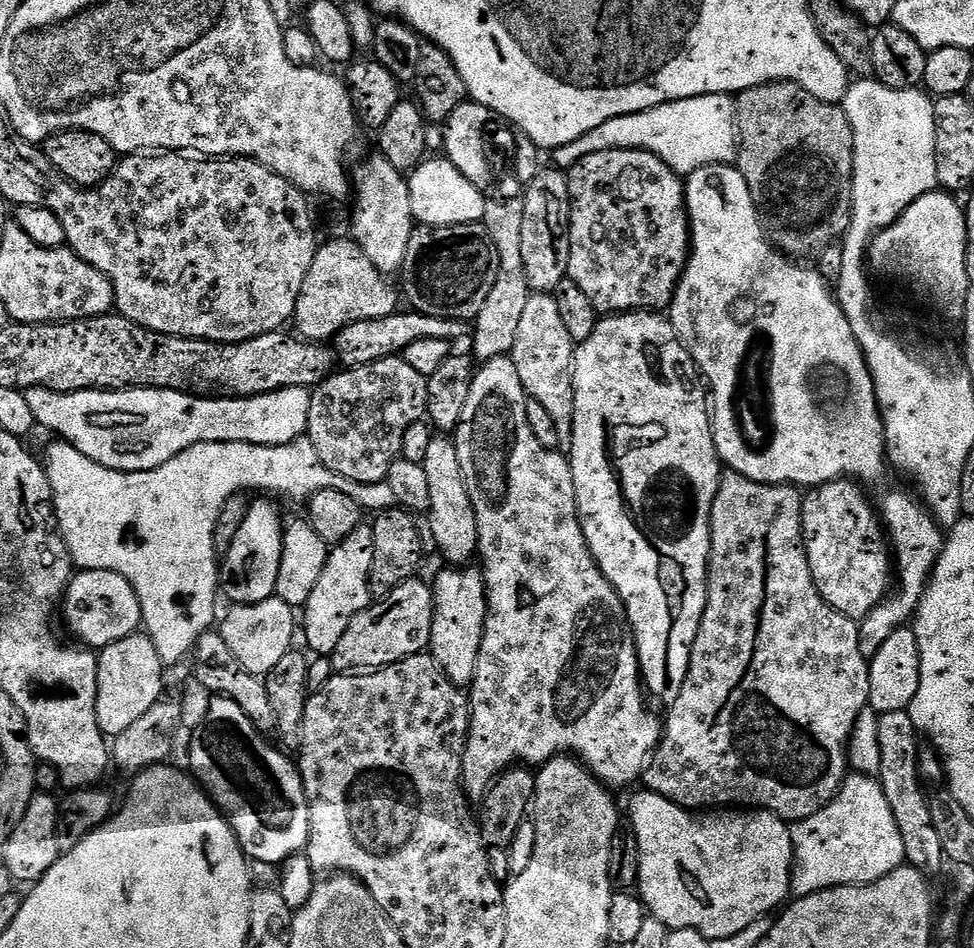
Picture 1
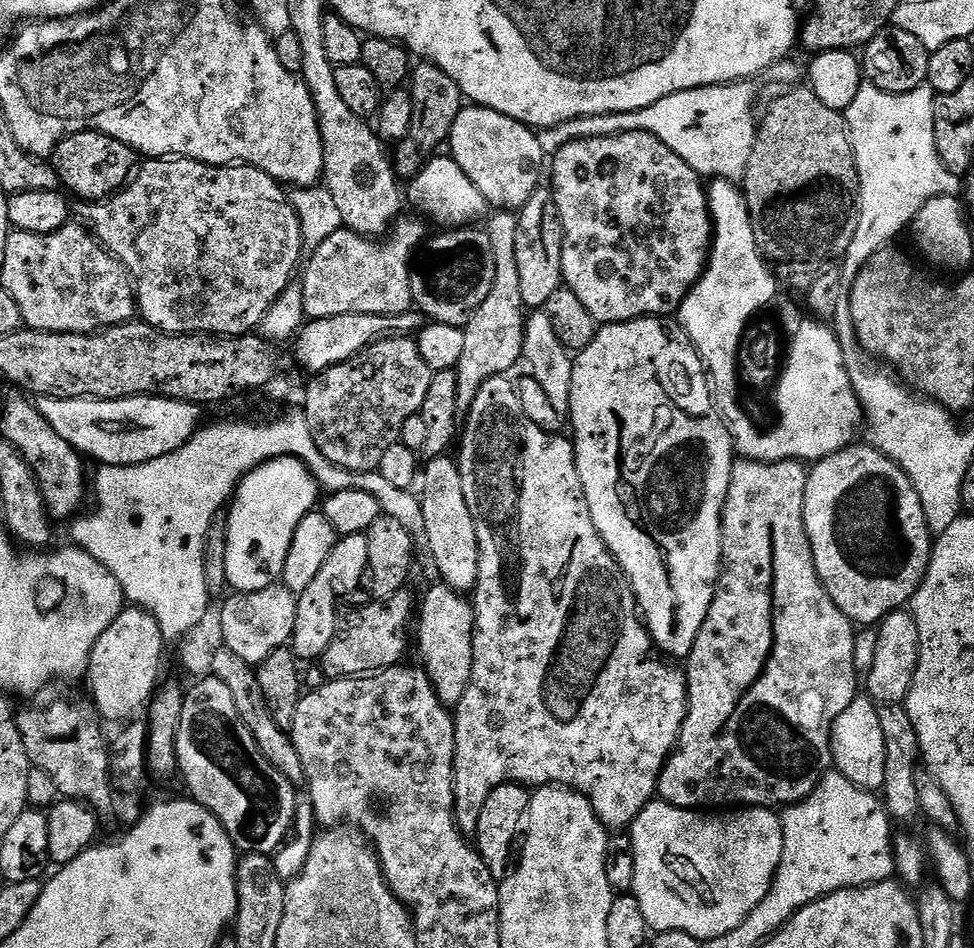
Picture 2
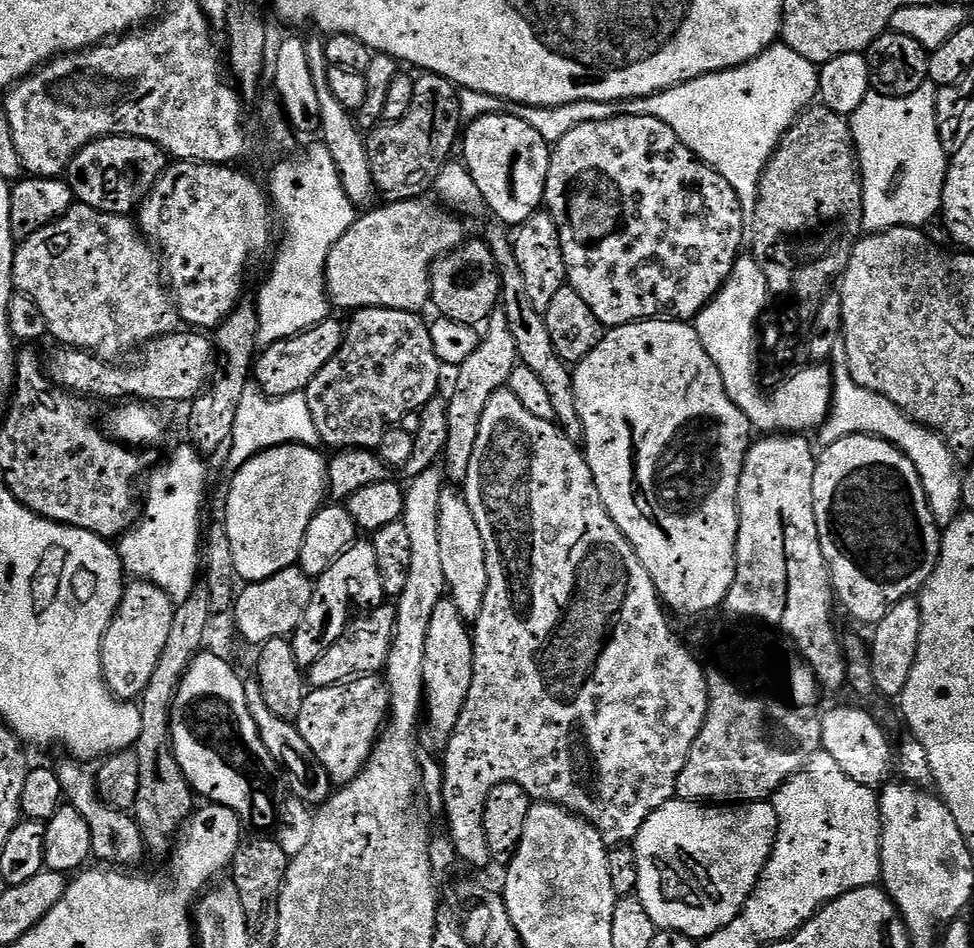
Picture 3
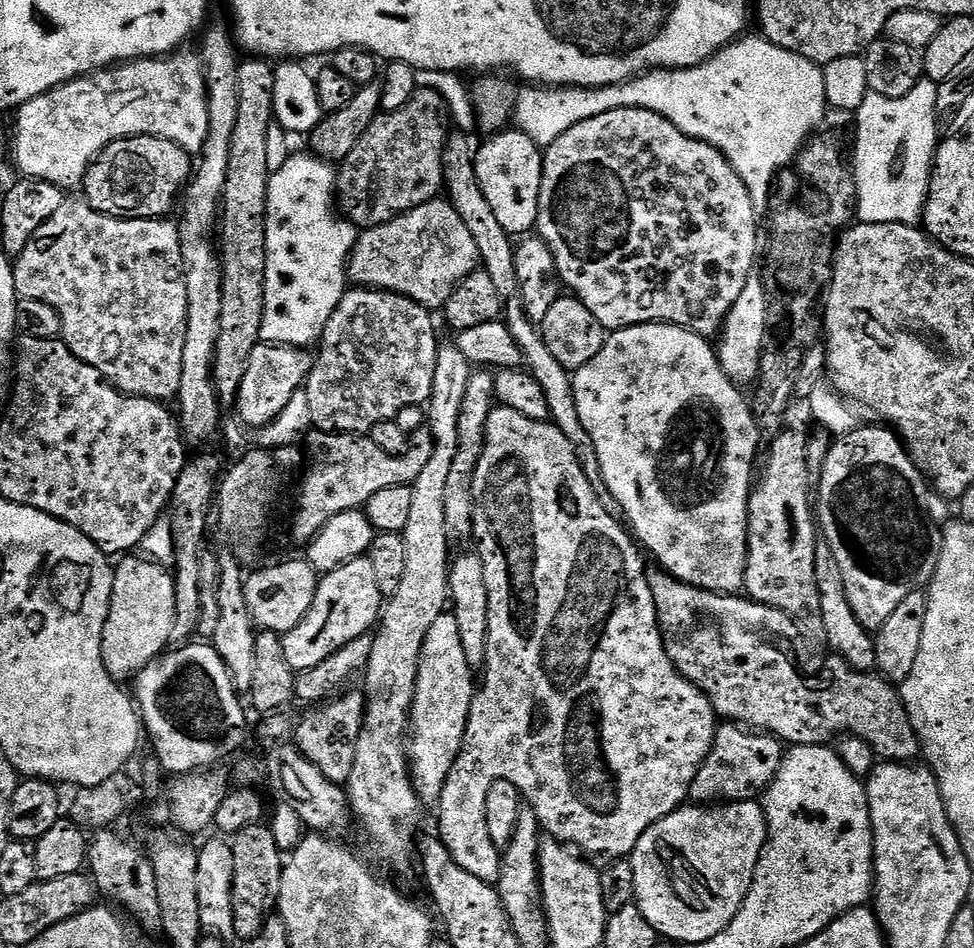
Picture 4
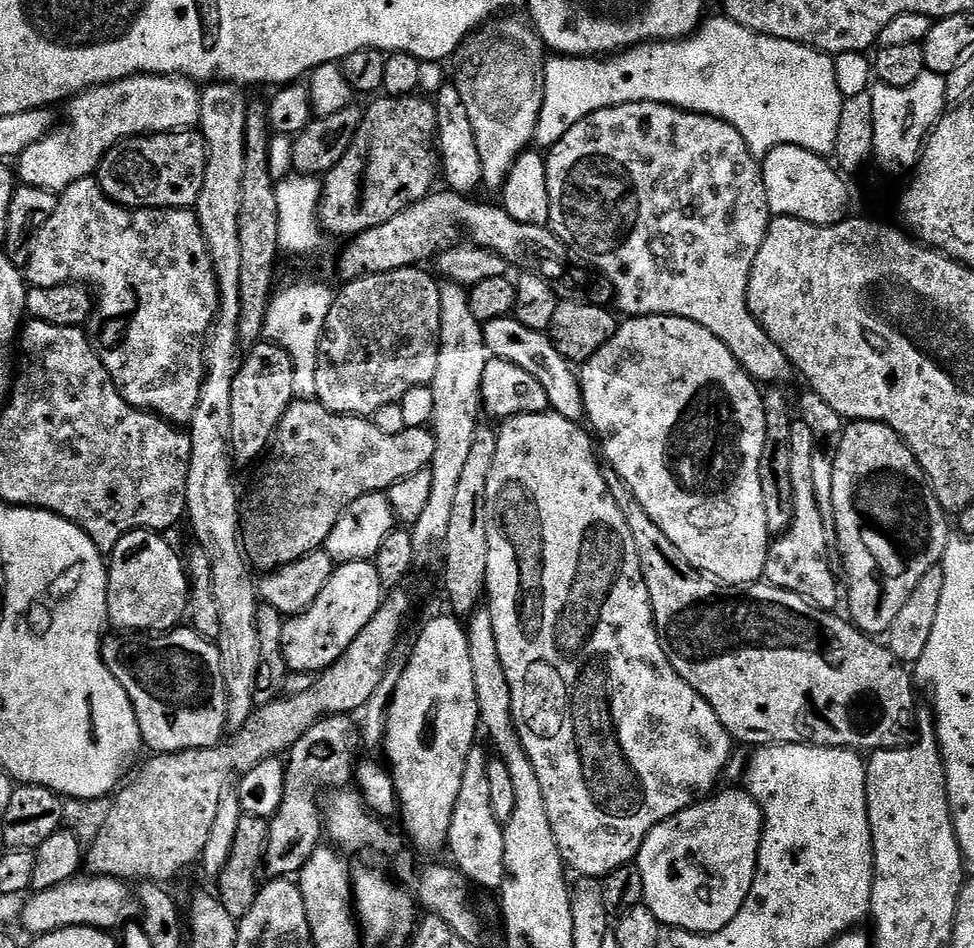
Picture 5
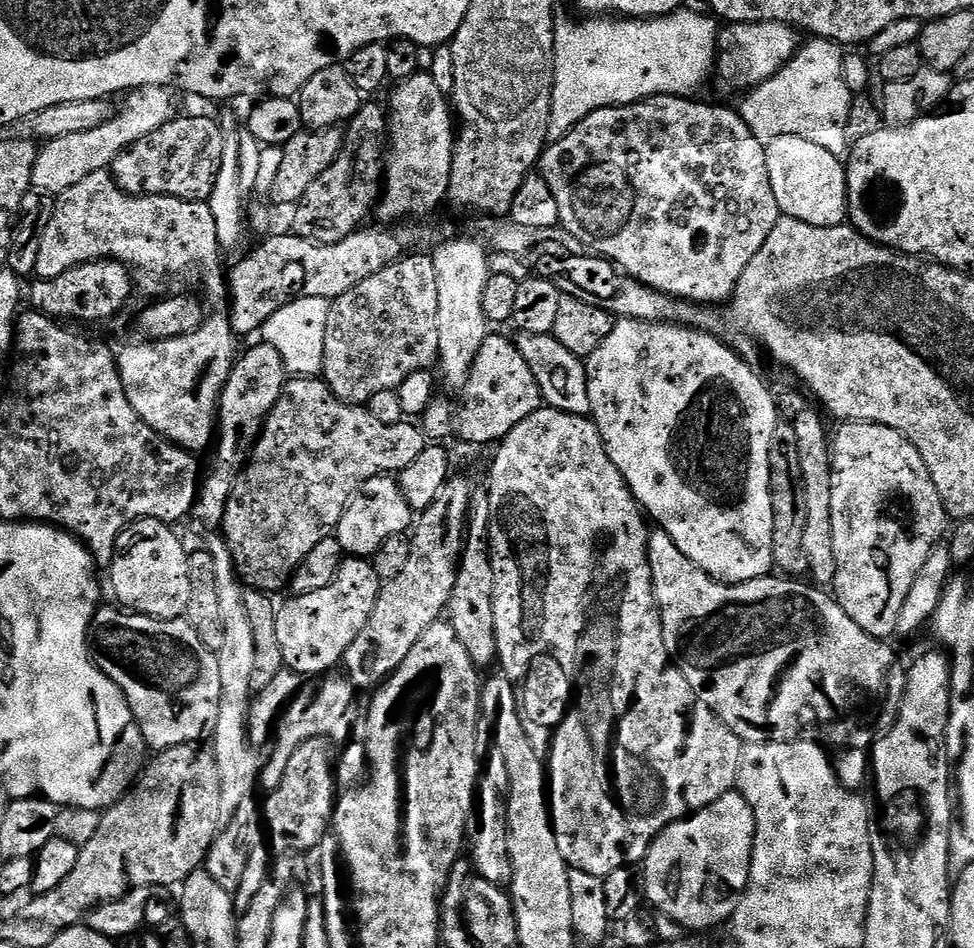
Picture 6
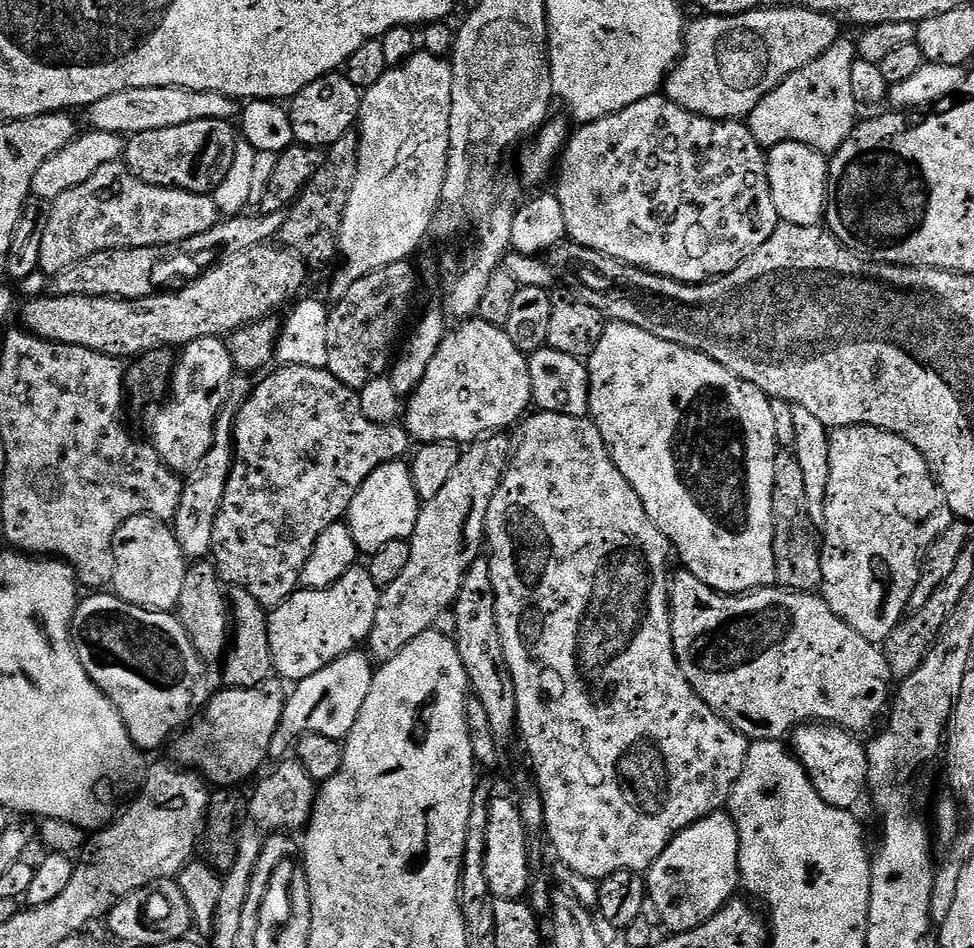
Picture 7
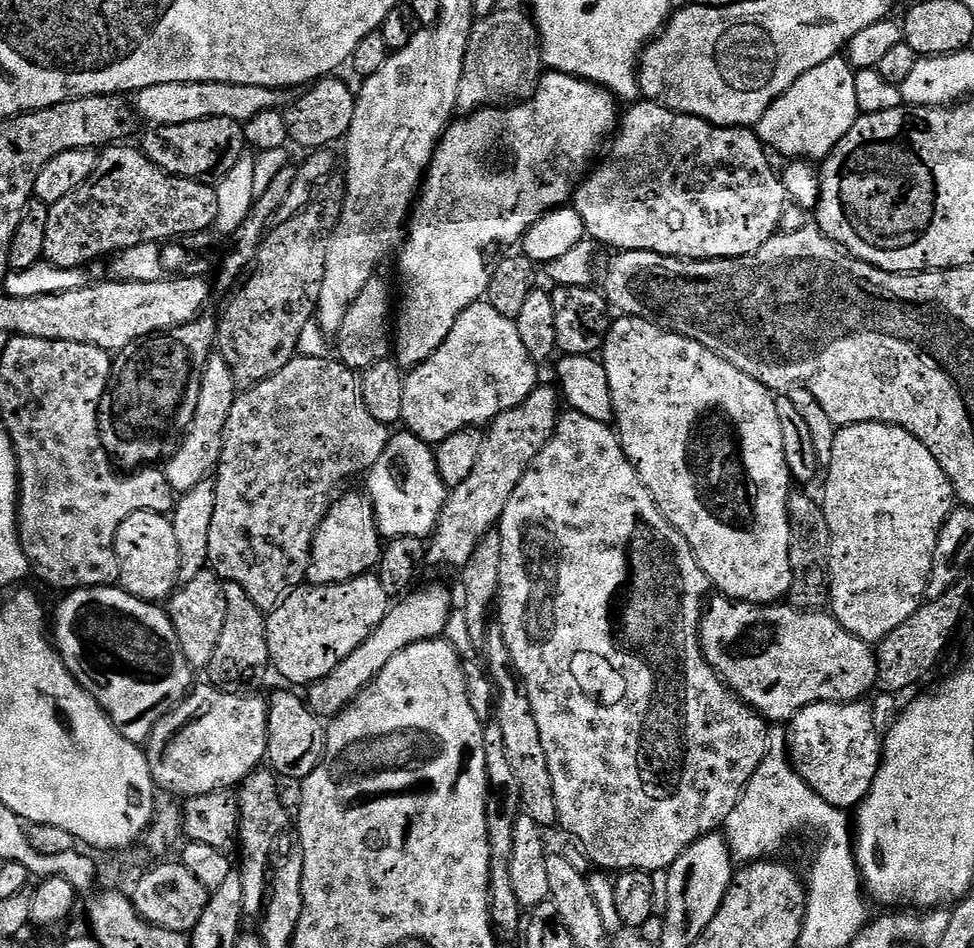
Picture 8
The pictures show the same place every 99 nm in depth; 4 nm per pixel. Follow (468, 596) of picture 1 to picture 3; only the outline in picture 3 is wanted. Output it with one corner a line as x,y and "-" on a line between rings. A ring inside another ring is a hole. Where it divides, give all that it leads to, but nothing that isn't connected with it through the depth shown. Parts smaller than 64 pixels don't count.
445,598
434,606
434,614
430,614
430,630
426,630
426,662
424,663
424,700
426,703
426,724
436,731
441,742
447,741
458,726
458,718
462,714
462,706
466,706
470,694
470,682
474,674
474,650
472,649
473,633
462,618
458,606
454,606
451,598

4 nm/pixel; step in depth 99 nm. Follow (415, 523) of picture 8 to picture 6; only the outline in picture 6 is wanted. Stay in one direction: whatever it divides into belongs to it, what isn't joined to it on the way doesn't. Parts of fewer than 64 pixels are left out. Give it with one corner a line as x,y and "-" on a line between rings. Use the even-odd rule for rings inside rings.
395,475
370,478
352,496
351,502
338,522
334,538
340,544
341,553
352,558
372,558
388,538
405,534
413,527
412,507
400,489
399,479

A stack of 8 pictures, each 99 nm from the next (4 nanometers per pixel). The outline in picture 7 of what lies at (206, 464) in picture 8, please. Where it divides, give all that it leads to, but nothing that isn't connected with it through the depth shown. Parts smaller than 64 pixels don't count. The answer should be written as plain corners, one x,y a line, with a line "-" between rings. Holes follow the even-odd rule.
219,336
198,338
194,342
183,345
181,352
184,353
178,356
171,374
172,401
165,408
160,408
153,414
150,443
156,449
157,454
164,459
166,466
170,466
175,472
187,474
194,466
198,466
198,462
202,462
202,458
206,458
206,450
210,450
214,429
216,429
216,419
220,417
220,411
229,403
228,395
232,392
232,375
237,375
238,369
232,360
227,343

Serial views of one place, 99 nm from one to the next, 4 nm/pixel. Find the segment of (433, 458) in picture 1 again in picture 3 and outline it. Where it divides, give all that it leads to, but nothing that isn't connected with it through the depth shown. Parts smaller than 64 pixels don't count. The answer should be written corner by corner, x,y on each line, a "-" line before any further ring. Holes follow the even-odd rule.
444,487
438,506
438,547
442,557
439,575
462,618
466,622
474,622
480,617
482,602
486,598
486,546
482,546
482,534
478,531
478,522
474,522
474,514
470,514
468,501
452,488
455,487

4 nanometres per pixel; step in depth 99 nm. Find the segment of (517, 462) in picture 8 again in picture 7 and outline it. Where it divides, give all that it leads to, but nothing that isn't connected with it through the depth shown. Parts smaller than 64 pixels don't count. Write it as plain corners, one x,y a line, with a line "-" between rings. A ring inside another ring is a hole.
489,434
473,440
460,453
458,467
435,498
423,501
414,534
410,537
410,558
402,574
382,588
374,626
366,651
377,665
394,658
418,634
433,631
444,611
455,605
464,575
481,555
486,544
484,523
490,502
508,469
510,444
504,434

